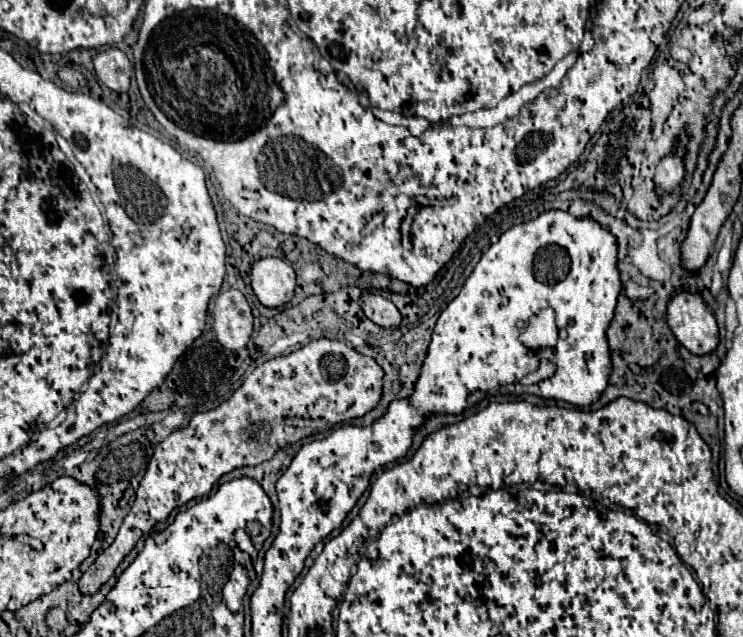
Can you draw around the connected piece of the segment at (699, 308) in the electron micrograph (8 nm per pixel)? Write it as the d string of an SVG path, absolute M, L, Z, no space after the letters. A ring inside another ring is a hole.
M678 291L668 301L668 325L676 339L696 355L706 355L718 345L716 317L706 301L692 291Z

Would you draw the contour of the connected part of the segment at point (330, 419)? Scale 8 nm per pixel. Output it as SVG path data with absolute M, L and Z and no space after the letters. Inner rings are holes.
M326 337L256 367L228 401L212 411L196 413L188 427L172 431L172 435L154 449L146 475L140 481L136 501L118 537L82 575L78 583L80 591L84 591L84 595L96 595L142 535L156 523L164 523L172 509L182 507L190 499L208 495L222 475L238 467L260 465L286 445L316 433L326 433L338 423L364 417L368 411L376 409L382 399L382 377L384 371L372 357L360 355L350 345Z

